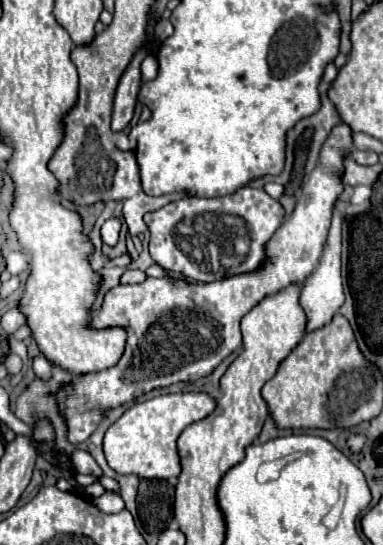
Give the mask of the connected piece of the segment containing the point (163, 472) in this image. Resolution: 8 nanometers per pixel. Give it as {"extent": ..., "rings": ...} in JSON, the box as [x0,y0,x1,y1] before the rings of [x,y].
{"extent":[104,392,216,480],"rings":[[[180,392],[161,395],[146,402],[138,402],[128,408],[120,420],[116,420],[104,436],[104,454],[110,468],[120,474],[136,474],[140,478],[164,478],[177,480],[180,468],[180,454],[176,440],[182,430],[198,420],[204,420],[216,408],[216,398],[206,392]]]}

